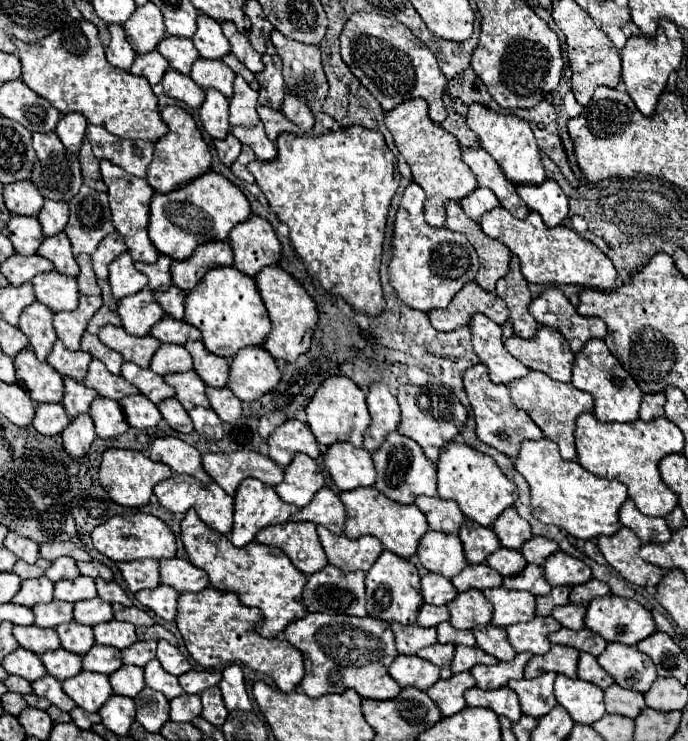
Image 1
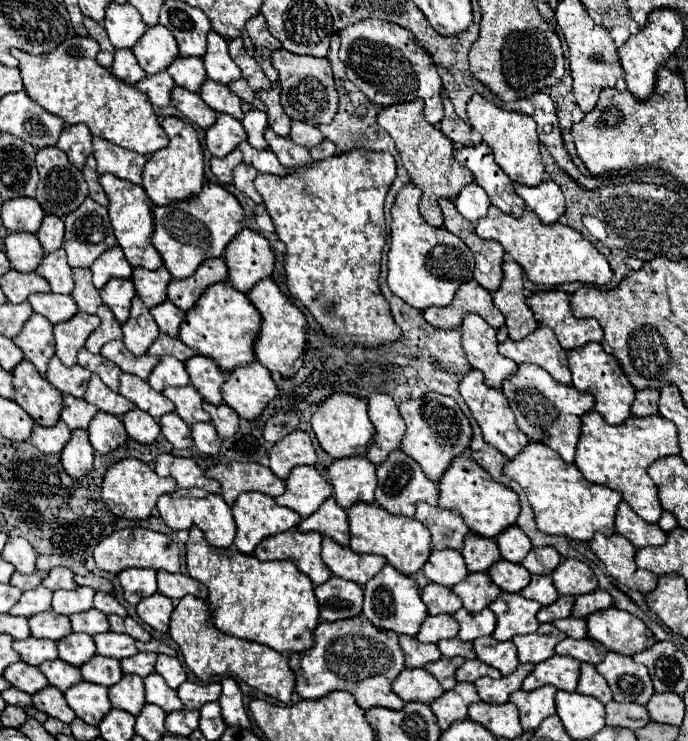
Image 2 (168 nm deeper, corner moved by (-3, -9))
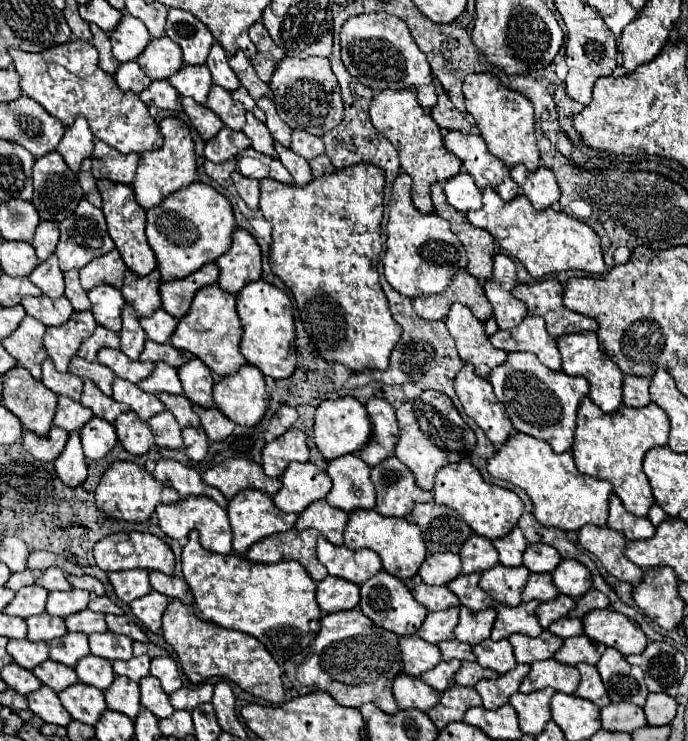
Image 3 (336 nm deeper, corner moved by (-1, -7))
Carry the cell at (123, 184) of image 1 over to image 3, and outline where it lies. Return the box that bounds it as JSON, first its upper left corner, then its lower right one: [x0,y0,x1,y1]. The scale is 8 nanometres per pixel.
[97,180,155,276]

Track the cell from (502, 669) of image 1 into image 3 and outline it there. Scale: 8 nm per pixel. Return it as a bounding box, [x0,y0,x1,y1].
[475,664,529,710]

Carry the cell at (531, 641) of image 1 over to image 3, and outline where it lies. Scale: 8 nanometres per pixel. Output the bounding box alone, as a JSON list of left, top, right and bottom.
[509,630,563,664]

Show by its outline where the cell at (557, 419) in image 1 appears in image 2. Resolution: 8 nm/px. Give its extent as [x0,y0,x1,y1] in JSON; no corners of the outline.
[501,364,593,464]

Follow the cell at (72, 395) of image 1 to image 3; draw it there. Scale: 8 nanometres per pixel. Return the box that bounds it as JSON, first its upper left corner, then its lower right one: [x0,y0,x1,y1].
[53,396,93,432]

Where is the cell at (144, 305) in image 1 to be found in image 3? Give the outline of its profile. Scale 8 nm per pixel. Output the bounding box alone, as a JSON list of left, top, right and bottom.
[119,304,147,360]

